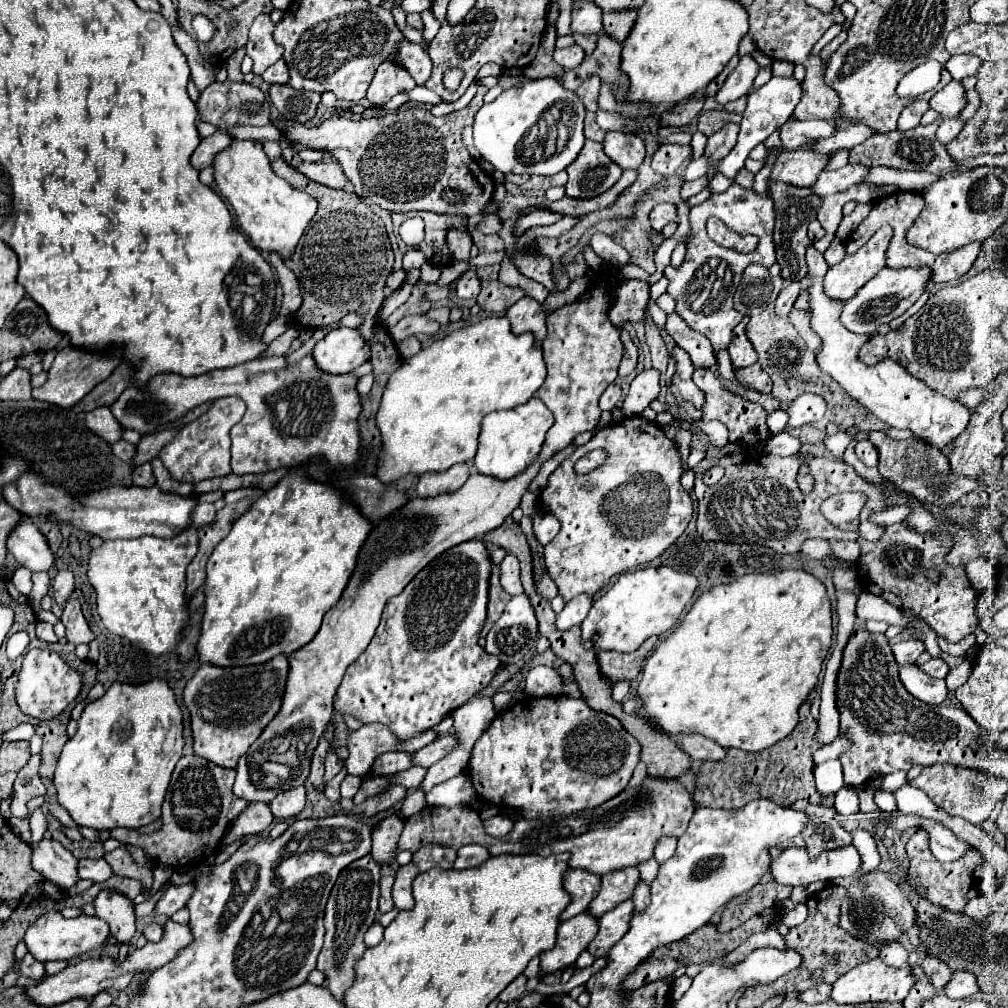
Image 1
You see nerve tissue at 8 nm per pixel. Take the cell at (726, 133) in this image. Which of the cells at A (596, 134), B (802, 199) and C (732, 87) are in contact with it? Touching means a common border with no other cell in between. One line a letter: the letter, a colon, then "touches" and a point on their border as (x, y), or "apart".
A: apart
B: apart
C: apart

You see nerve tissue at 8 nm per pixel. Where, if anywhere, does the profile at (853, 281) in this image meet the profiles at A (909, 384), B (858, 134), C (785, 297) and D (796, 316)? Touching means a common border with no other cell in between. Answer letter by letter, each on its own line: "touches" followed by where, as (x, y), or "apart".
A: touches (824, 289)
B: apart
C: apart
D: apart

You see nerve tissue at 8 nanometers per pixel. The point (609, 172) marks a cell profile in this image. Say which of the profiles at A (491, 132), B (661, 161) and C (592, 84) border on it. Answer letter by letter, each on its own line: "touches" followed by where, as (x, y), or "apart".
A: touches (578, 154)
B: apart
C: apart

